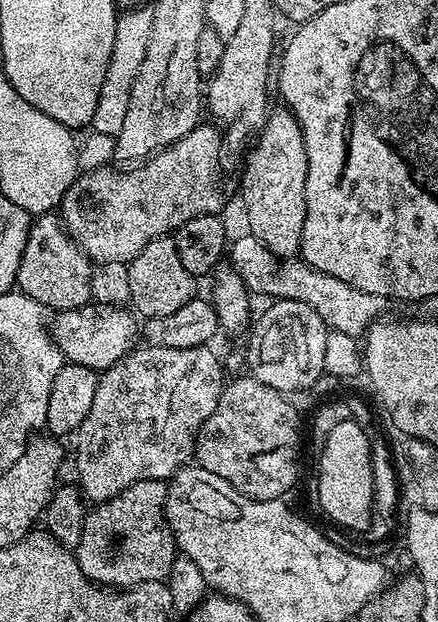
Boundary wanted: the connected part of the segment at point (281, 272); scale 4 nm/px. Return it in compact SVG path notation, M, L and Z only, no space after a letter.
M243 234L229 241L229 267L242 279L244 286L250 289L255 297L270 296L274 300L295 300L304 302L320 314L327 329L348 334L358 338L367 332L376 318L383 315L388 302L382 296L364 294L364 290L356 290L356 286L348 286L348 282L340 282L340 278L332 278L332 274L324 274L316 270L301 258L282 258L272 255L255 236Z

